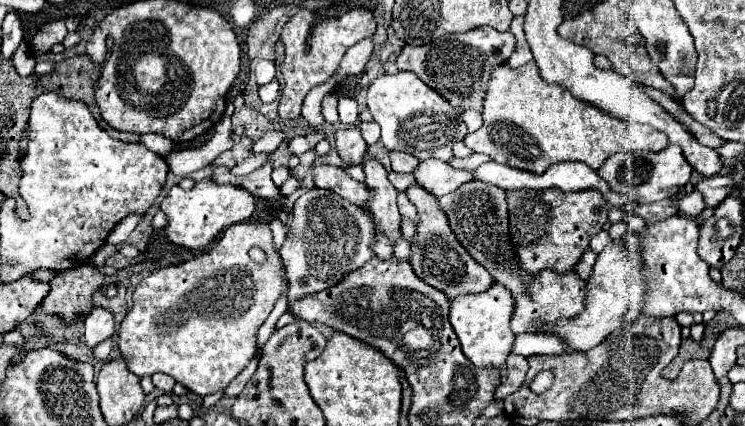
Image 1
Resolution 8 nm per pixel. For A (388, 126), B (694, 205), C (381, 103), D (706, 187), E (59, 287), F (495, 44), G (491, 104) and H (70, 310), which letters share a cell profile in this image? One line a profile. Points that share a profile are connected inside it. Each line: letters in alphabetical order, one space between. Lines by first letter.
A C
B
D
E H
F
G

